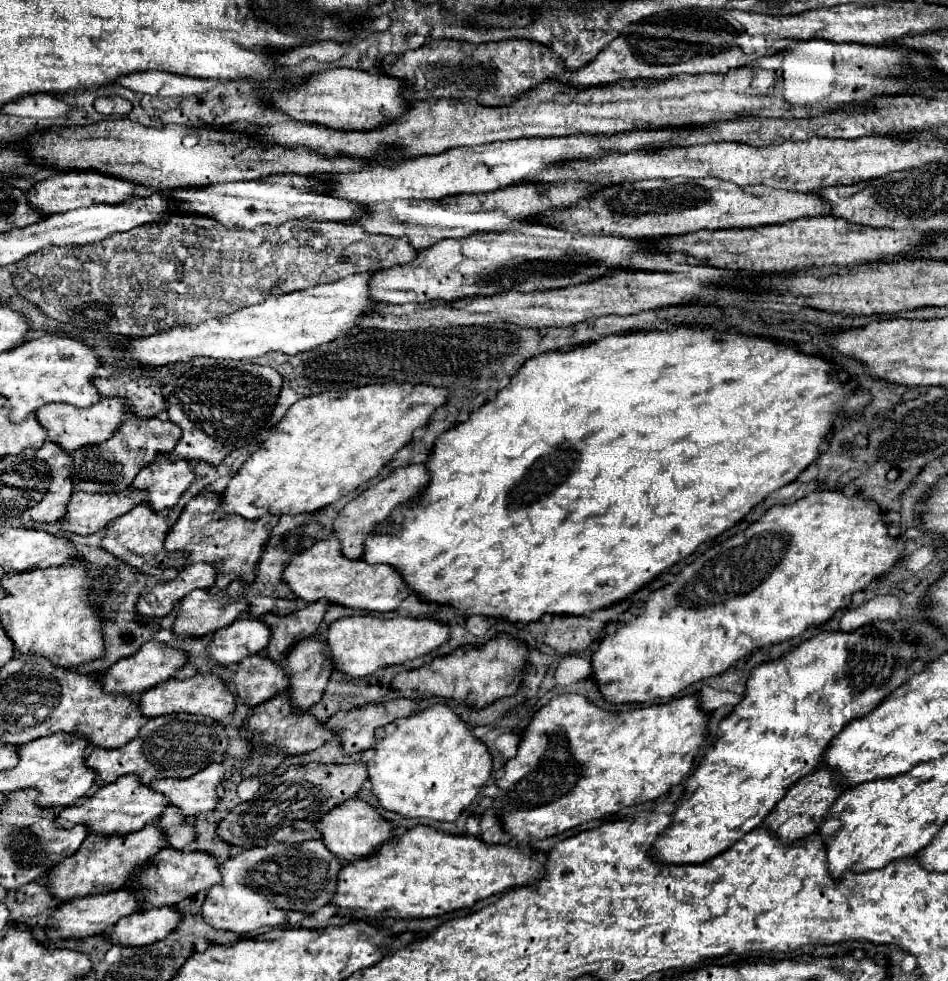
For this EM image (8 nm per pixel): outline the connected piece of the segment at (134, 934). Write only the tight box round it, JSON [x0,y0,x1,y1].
[107,906,181,946]

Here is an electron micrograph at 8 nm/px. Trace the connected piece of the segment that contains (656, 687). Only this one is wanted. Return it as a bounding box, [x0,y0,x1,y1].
[591,492,905,704]

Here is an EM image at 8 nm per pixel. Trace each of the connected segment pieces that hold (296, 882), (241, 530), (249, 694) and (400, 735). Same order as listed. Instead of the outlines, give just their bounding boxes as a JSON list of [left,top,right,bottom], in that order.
[[201,840,341,934],[165,492,277,594],[233,654,289,706],[365,704,493,822]]

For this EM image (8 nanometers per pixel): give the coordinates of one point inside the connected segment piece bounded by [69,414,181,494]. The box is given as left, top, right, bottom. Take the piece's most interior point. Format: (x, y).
(110, 466)

